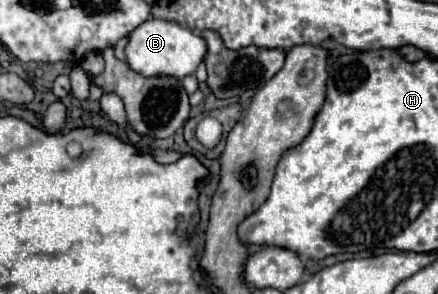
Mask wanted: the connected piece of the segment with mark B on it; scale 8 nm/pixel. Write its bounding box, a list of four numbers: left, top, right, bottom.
[126,19,208,79]

